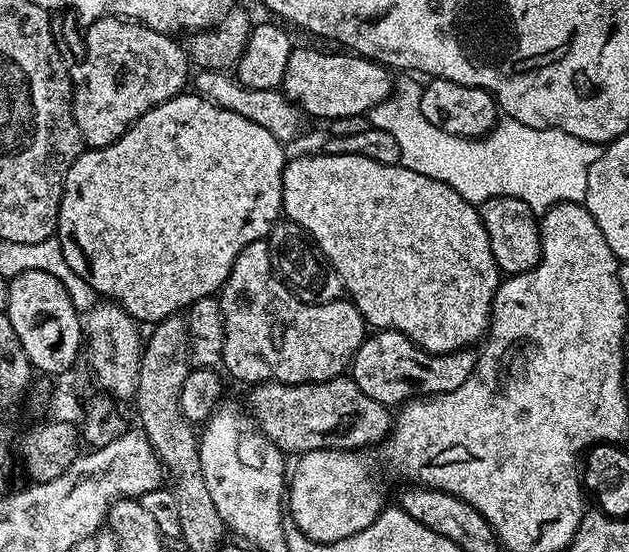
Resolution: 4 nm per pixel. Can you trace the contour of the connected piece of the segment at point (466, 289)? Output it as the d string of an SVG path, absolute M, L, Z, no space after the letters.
M322 151L311 153L308 157L295 157L283 166L283 213L286 220L300 225L321 247L321 251L329 259L329 263L337 271L343 281L346 296L361 311L364 322L376 330L392 329L405 335L415 345L420 345L426 353L452 353L458 349L474 346L486 334L491 323L491 308L495 292L499 289L501 274L493 259L493 251L489 247L489 235L485 231L479 210L471 205L457 191L453 191L445 183L437 183L417 171L407 169L402 163L386 165L373 159L365 159L361 155L329 155Z

